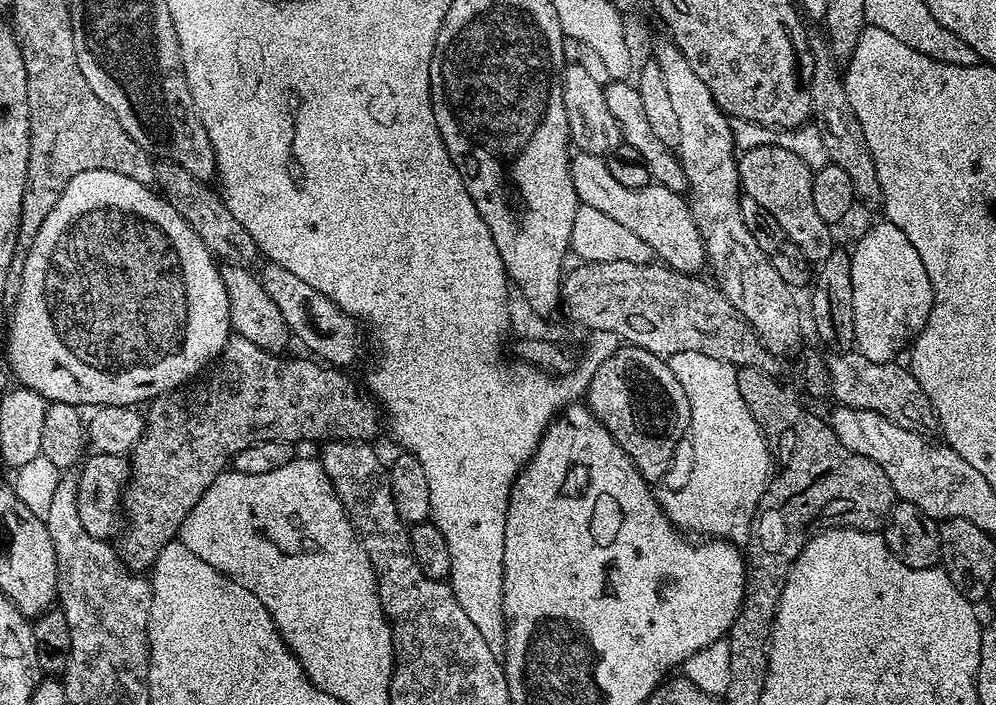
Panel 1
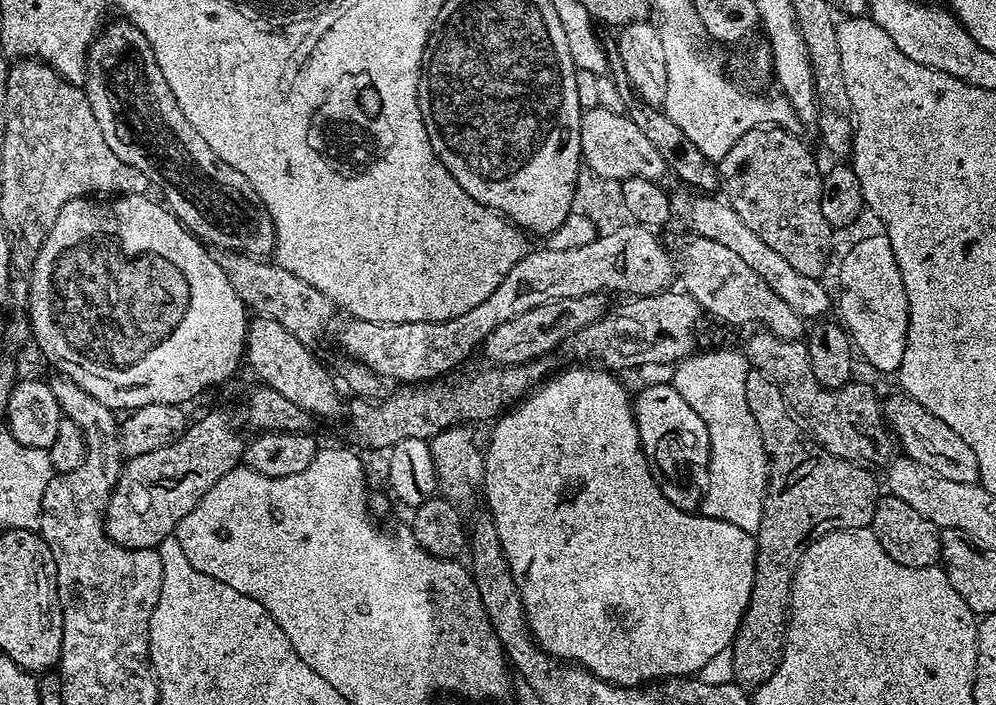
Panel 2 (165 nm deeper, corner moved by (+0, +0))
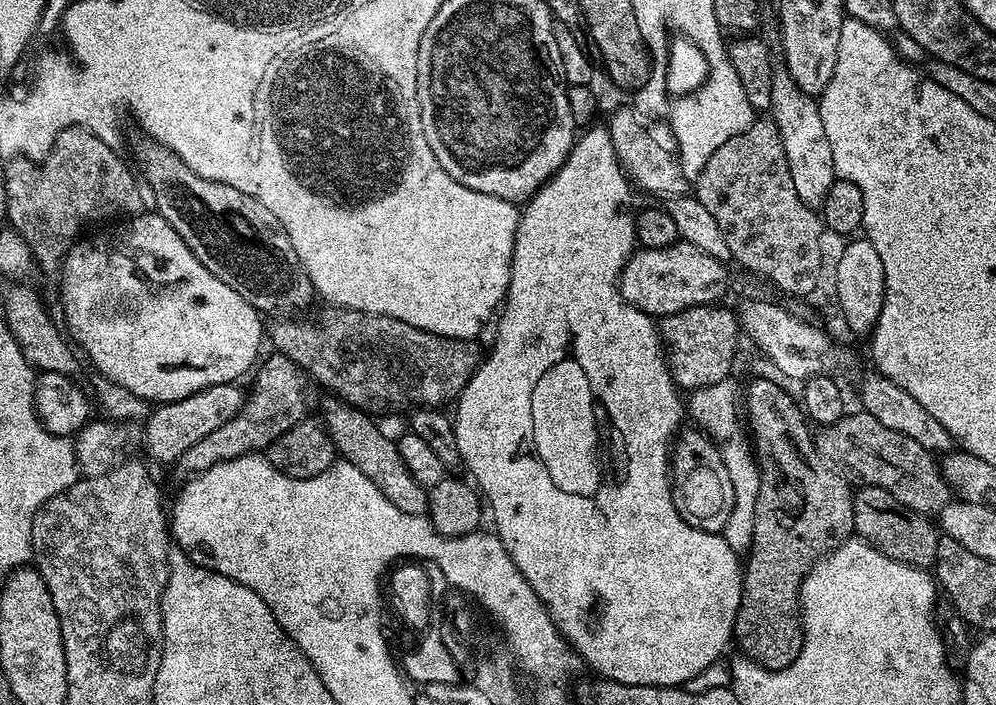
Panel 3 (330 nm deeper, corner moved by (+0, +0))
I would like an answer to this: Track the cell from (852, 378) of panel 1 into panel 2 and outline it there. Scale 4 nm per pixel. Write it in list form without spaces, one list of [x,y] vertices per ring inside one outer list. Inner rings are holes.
[[[897,394],[889,400],[885,399],[882,407],[885,421],[893,437],[898,441],[899,447],[900,444],[904,447],[901,448],[903,455],[934,470],[934,474],[942,478],[950,478],[950,482],[974,484],[979,481],[980,467],[974,450],[970,450],[970,446],[966,446],[966,442],[962,442],[962,438],[958,438],[958,434],[954,434],[954,430],[950,430],[946,422],[942,422],[942,418],[930,414],[930,410],[922,406],[922,402]]]

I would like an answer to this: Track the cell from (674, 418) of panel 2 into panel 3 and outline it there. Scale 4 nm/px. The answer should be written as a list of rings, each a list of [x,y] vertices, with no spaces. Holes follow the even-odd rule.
[[[681,431],[674,440],[670,453],[672,501],[678,514],[690,522],[690,526],[707,532],[723,533],[726,522],[730,522],[730,510],[734,510],[734,486],[716,443],[709,440],[703,431],[695,431]]]

